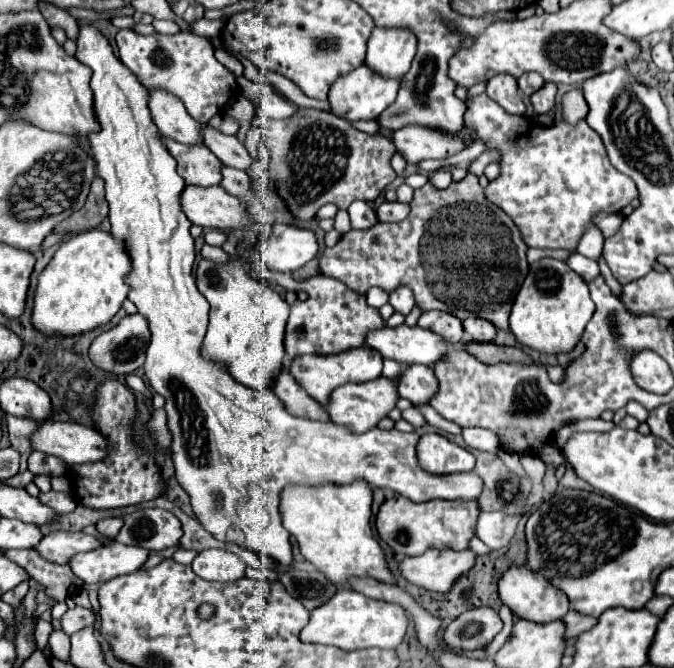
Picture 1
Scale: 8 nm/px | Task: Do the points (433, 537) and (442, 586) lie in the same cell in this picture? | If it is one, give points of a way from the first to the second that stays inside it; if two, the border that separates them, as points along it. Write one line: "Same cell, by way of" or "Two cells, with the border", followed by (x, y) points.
Two cells, with the border (401, 557), (418, 556), (424, 554), (427, 550), (430, 549), (456, 551), (469, 549)

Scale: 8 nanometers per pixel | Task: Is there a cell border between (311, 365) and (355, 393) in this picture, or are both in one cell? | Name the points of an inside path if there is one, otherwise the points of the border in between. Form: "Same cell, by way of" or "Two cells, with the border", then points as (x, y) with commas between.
Two cells, with the border (324, 405), (329, 401), (333, 390), (336, 390), (339, 386), (348, 383), (360, 384), (370, 382), (380, 378), (382, 375)

